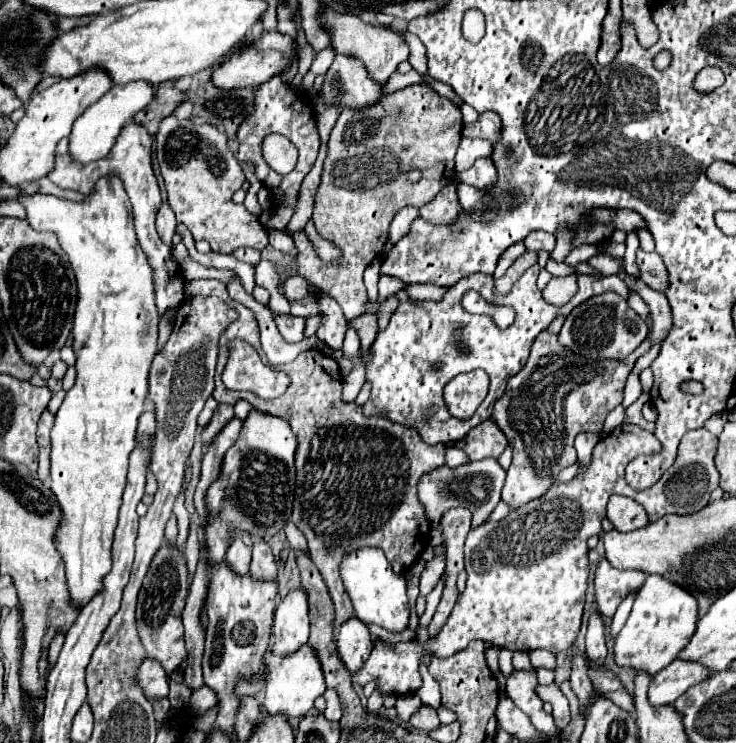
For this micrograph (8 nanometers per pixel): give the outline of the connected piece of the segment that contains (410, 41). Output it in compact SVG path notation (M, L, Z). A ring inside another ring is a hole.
M393 28L393 30L399 32L399 34L403 36L403 40L407 42L407 46L409 46L409 50L411 50L411 54L409 54L411 66L413 66L417 72L425 74L425 70L427 70L427 56L425 56L425 50L423 50L423 44L419 42L419 38L417 38L415 34L407 32L405 28Z

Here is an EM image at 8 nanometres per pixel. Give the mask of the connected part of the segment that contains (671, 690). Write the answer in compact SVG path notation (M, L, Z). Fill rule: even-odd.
M677 658L667 668L655 674L655 680L649 688L649 702L653 706L673 704L685 690L689 690L697 682L711 678L711 674L713 672L697 660Z

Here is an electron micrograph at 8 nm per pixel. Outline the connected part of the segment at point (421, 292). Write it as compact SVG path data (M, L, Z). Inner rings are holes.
M407 284L403 290L407 292L409 298L415 298L415 300L441 300L441 296L445 294L445 288L437 290L437 286L431 286L431 284L425 284L425 286Z

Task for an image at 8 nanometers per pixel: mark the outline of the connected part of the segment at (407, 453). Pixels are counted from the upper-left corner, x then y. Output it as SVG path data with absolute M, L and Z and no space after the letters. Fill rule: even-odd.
M193 280L187 286L185 296L217 296L223 302L227 302L233 310L237 310L239 318L235 320L235 324L229 326L227 334L223 334L221 344L219 344L219 360L217 360L217 374L215 374L215 390L213 396L217 402L227 402L233 404L239 398L245 398L247 402L251 402L255 408L265 410L273 416L283 418L291 430L293 436L297 438L299 446L295 452L295 468L297 468L297 488L295 488L295 500L293 500L293 524L305 534L307 542L309 542L309 552L311 552L311 560L313 564L319 568L323 580L327 582L327 588L331 592L333 604L335 604L335 628L339 628L347 618L353 616L353 606L349 596L345 594L341 576L339 576L339 558L343 556L343 552L347 550L355 550L355 548L363 548L363 546L377 546L385 552L389 564L393 566L393 570L397 574L405 574L411 564L421 556L423 548L427 546L427 538L429 538L429 522L423 514L423 506L415 494L415 486L421 474L425 474L427 470L433 470L435 466L445 464L445 444L437 444L437 446L429 446L425 444L419 434L413 428L401 426L397 422L389 422L385 418L369 418L363 414L363 408L357 402L343 402L341 400L341 374L339 374L339 364L331 358L325 356L319 350L307 350L301 352L299 358L291 364L283 366L283 372L289 376L289 386L285 390L285 394L273 398L273 400L263 400L257 394L243 394L243 392L233 392L227 390L221 382L221 372L223 372L228 356L228 344L231 340L245 340L249 342L259 356L263 358L263 362L267 362L261 346L259 346L259 324L257 318L251 310L247 310L243 304L235 302L229 294L223 282L219 280Z

